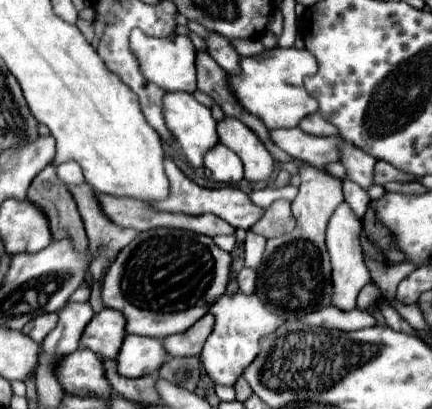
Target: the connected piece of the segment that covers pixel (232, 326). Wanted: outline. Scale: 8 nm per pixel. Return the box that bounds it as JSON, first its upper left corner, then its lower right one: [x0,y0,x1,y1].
[201,289,285,385]

